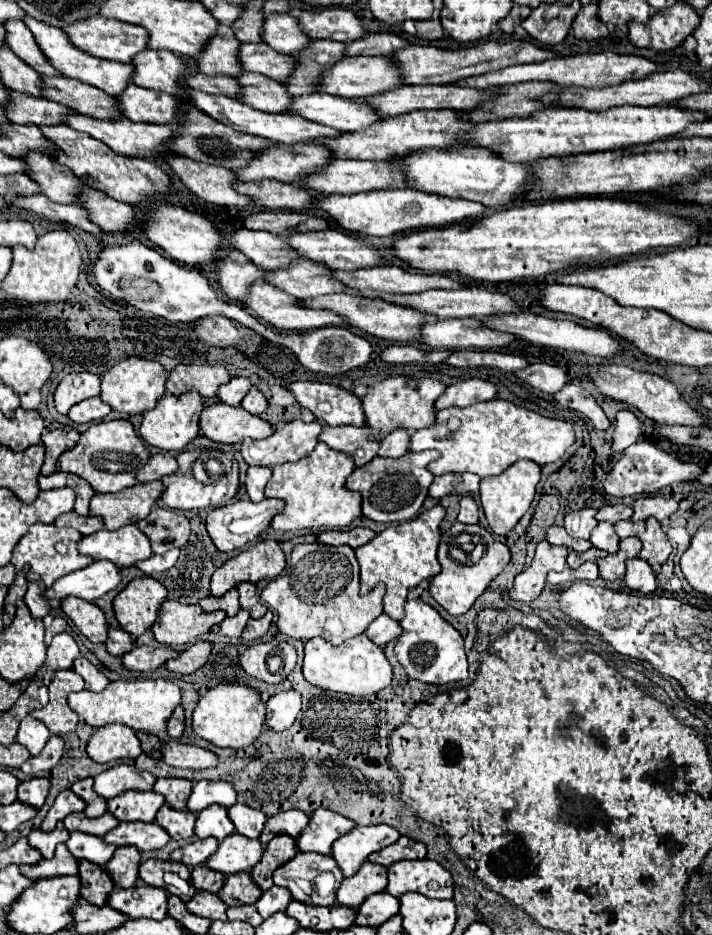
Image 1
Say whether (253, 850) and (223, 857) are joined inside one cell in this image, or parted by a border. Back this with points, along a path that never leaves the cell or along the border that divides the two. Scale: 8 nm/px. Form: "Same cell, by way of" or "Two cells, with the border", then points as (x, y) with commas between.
Same cell, by way of (227, 851)

